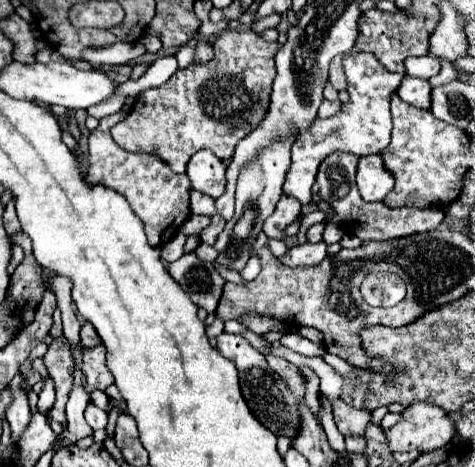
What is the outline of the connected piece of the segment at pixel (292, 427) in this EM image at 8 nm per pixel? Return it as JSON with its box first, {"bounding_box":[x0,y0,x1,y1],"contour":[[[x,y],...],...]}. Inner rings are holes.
{"bounding_box":[216,333,302,441],"contour":[[[222,333],[222,335],[216,337],[216,345],[218,345],[220,353],[226,359],[230,359],[230,361],[236,363],[238,373],[240,373],[240,389],[242,389],[244,401],[248,403],[248,407],[254,413],[254,417],[268,431],[272,431],[276,437],[288,437],[290,441],[294,441],[298,437],[298,433],[300,433],[302,417],[300,417],[298,399],[288,389],[288,385],[284,383],[284,379],[270,369],[270,365],[266,363],[264,355],[258,349],[254,349],[242,335]]]}

